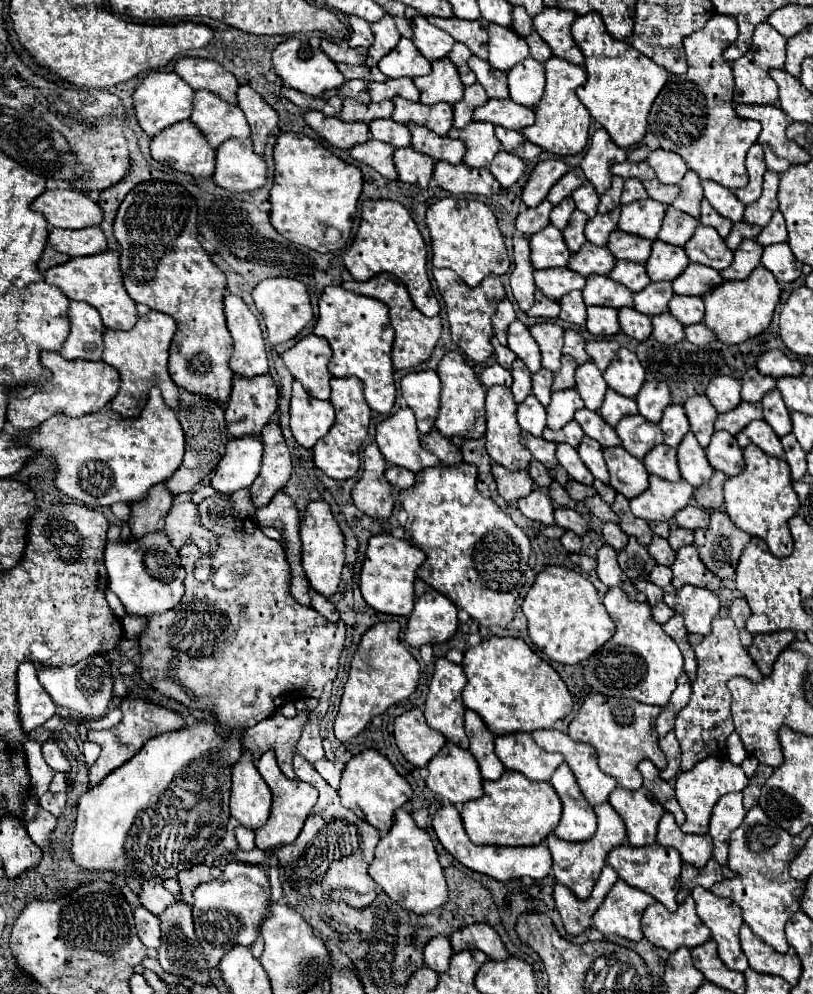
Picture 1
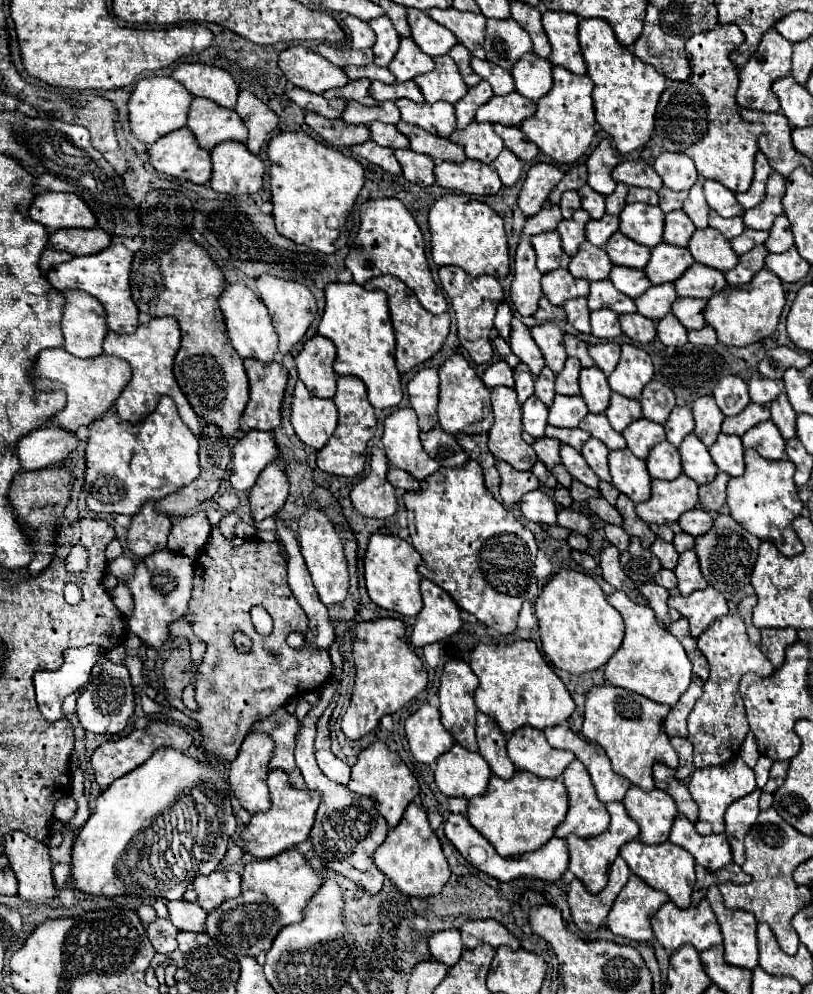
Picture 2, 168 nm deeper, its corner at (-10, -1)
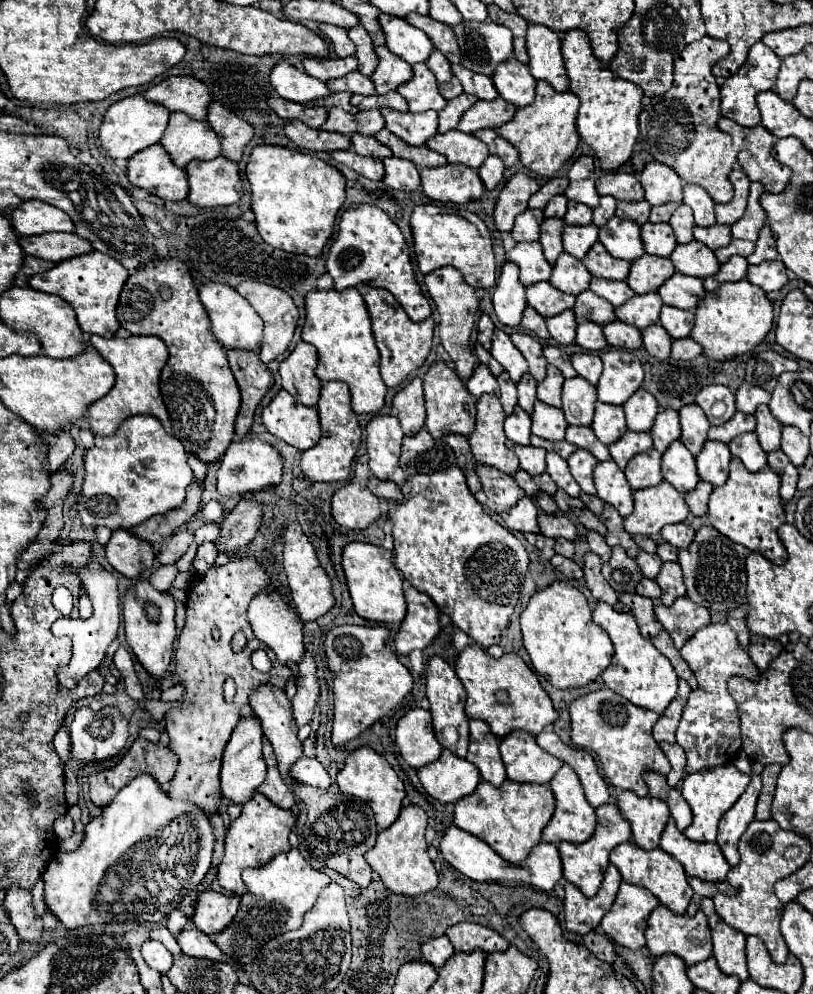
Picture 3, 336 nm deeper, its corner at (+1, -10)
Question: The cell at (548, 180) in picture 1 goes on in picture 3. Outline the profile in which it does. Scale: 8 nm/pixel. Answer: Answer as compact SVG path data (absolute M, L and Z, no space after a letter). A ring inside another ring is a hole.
M513 174L499 194L495 204L495 226L505 232L513 228L515 216L527 210L529 198L539 190L539 184L527 174Z

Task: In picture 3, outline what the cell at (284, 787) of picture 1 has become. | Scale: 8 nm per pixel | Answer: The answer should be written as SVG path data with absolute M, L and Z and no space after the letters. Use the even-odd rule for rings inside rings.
M255 792L253 798L243 806L241 816L237 820L233 820L231 828L227 830L225 856L223 856L221 866L219 866L219 884L221 884L221 888L227 890L227 892L243 894L245 886L241 882L241 872L245 868L263 866L273 856L277 856L281 852L287 852L291 848L289 846L289 834L291 834L291 828L295 826L295 822L297 822L297 816L295 816L293 810L273 806L273 802L269 802L269 798Z

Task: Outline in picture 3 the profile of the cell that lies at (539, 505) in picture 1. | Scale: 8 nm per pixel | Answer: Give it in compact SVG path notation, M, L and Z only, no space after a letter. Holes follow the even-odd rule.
M525 496L521 498L511 510L503 512L503 522L509 530L515 530L515 532L539 532L539 524L537 524L537 516L539 516L539 508L537 504Z

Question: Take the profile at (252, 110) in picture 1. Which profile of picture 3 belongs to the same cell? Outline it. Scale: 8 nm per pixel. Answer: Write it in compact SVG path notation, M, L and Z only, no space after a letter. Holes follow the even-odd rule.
M211 102L207 122L213 126L221 140L221 154L233 162L239 162L243 156L243 148L255 134L255 128L221 102Z

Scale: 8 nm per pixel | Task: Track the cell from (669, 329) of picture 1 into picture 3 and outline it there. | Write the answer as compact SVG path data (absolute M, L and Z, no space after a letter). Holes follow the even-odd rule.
M661 324L649 326L649 328L645 330L645 334L643 334L643 346L645 346L645 350L647 350L651 356L659 358L659 360L669 358L671 342L673 342L671 336L667 334L667 330L665 330Z

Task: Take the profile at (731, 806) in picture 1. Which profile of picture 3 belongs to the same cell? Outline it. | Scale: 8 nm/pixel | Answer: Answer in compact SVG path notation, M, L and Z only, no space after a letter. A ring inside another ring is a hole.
M751 774L751 784L741 794L741 798L723 814L723 818L719 822L717 844L723 852L723 856L727 858L729 866L733 866L733 868L739 864L737 842L743 836L743 832L747 830L749 822L755 818L755 802L757 802L759 790L761 790L761 778Z

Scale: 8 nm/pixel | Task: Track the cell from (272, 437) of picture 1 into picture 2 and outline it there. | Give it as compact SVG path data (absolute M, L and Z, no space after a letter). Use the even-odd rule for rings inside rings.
M272 463L260 473L256 485L250 491L250 513L254 521L262 521L266 517L274 517L288 497L288 477Z

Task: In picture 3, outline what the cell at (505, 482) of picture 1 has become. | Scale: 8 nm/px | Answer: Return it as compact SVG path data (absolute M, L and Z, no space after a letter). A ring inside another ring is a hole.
M479 464L477 466L477 476L479 476L481 484L483 484L485 494L487 494L485 506L491 512L501 514L501 512L513 508L517 504L517 500L525 496L525 492L519 488L515 478L509 476L509 474L499 472L497 468Z

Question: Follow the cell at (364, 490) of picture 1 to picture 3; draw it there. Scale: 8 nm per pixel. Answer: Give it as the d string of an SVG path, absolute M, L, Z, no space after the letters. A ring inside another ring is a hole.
M363 454L355 464L351 482L333 494L331 514L335 522L351 530L365 530L381 516L379 498L373 496L367 488L367 480L371 476L367 462L369 456Z

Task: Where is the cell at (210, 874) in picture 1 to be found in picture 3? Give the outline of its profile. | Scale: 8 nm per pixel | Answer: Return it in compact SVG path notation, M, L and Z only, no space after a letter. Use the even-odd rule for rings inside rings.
M205 890L195 906L191 922L205 934L221 932L237 914L239 898L235 894L223 894L215 890Z

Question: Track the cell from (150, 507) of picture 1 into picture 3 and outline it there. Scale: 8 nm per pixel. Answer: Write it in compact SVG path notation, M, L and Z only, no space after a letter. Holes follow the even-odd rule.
M125 528L113 532L111 540L105 546L109 564L127 578L139 578L147 568L153 566L155 552L153 546L141 538L135 538Z

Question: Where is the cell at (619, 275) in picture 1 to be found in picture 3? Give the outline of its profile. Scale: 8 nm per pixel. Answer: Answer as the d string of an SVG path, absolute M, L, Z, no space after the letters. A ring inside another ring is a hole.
M593 278L591 286L589 286L597 296L605 298L607 302L611 302L615 308L625 304L631 296L635 296L635 292L629 288L627 282L619 282L619 280L605 280L605 278Z

